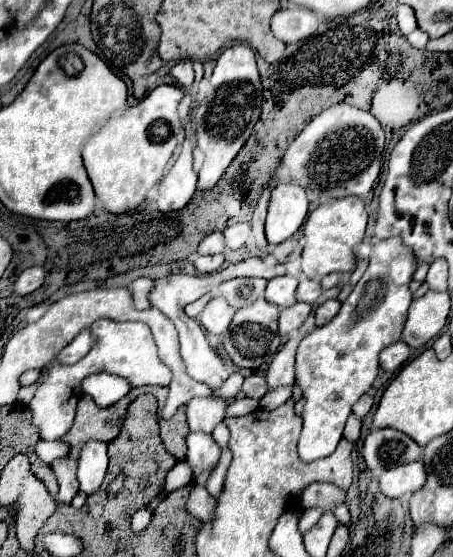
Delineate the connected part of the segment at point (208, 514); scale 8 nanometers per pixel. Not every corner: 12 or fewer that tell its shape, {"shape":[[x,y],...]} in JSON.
{"shape":[[194,485],[188,511],[208,523],[216,499],[200,485]]}

